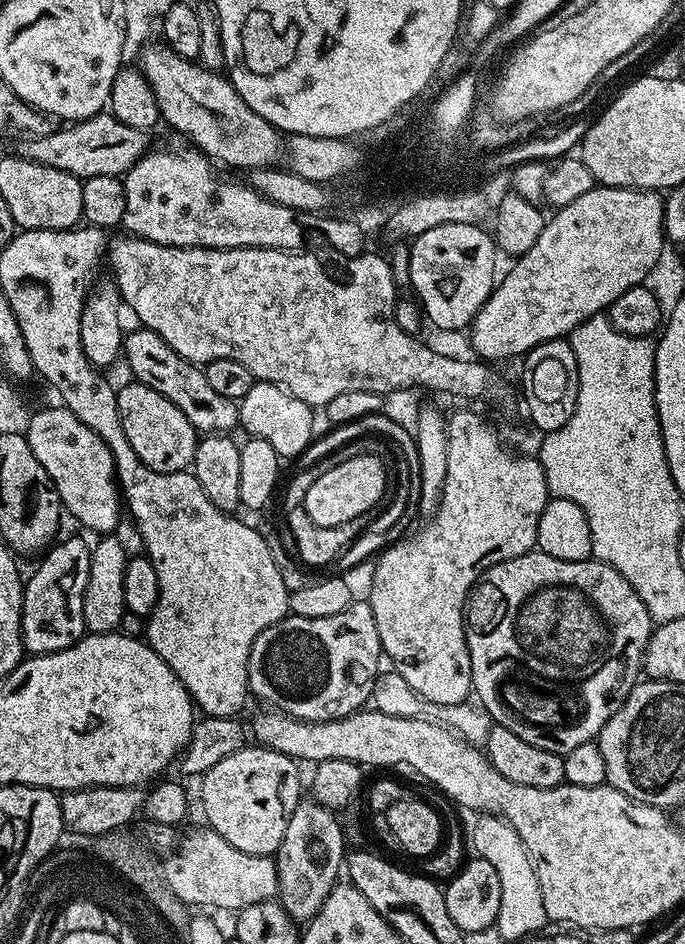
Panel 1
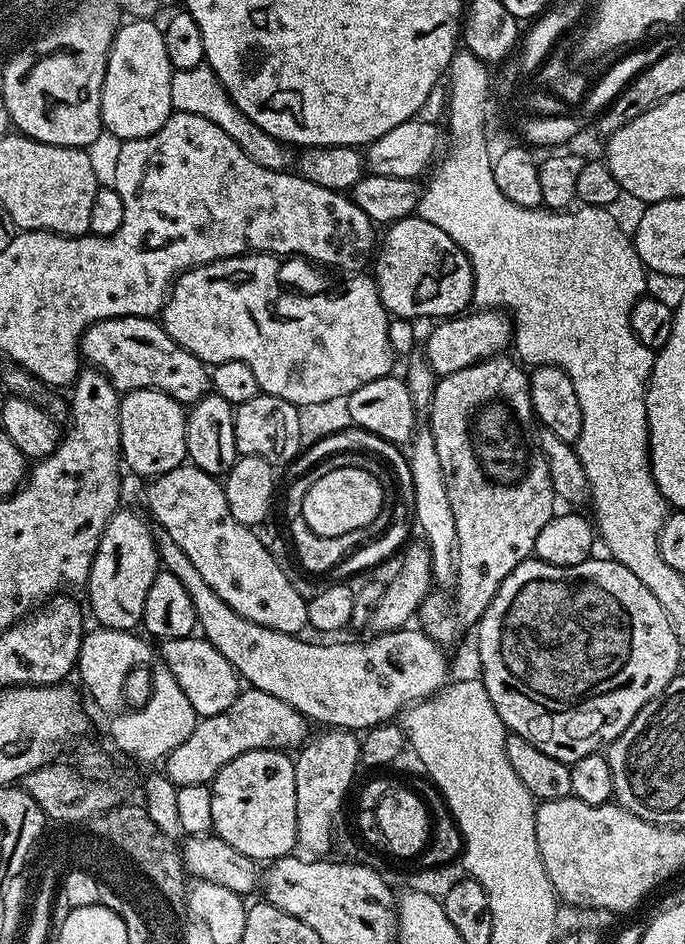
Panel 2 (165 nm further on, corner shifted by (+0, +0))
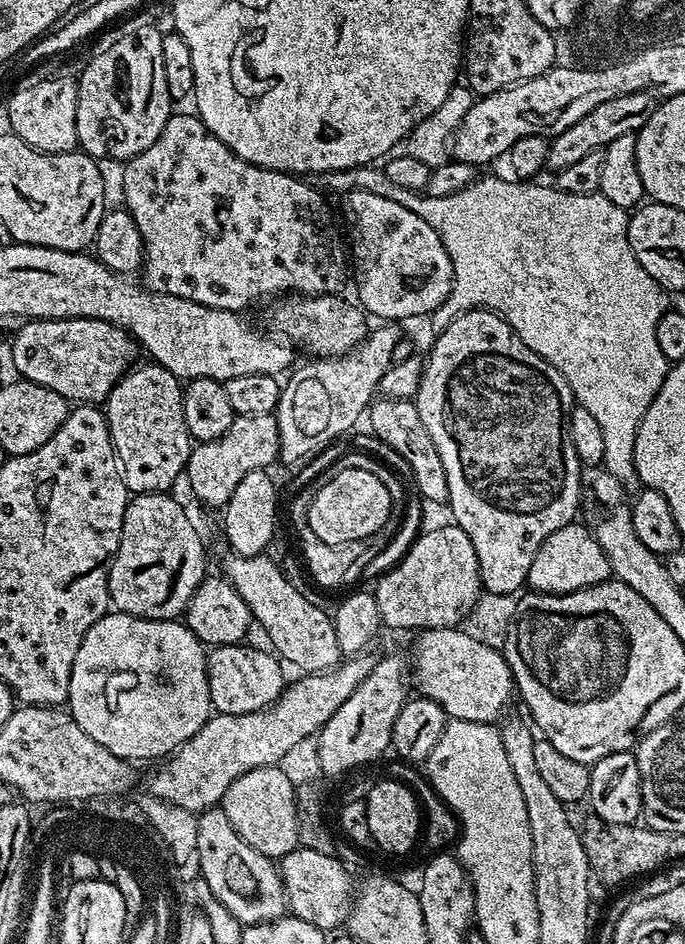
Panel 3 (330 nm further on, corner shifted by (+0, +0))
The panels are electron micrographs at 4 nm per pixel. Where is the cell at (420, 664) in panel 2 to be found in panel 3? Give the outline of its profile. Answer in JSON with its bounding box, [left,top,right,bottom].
[410,626,516,725]

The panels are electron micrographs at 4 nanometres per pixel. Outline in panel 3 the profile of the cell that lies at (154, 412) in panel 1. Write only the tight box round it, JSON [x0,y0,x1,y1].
[106,362,194,493]

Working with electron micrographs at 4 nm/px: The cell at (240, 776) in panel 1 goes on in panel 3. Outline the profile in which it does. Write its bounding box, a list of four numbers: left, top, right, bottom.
[222,767,298,858]

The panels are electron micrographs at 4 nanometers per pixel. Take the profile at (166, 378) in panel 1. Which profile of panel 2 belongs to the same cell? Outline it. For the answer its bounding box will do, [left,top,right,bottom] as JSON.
[80,316,210,406]

